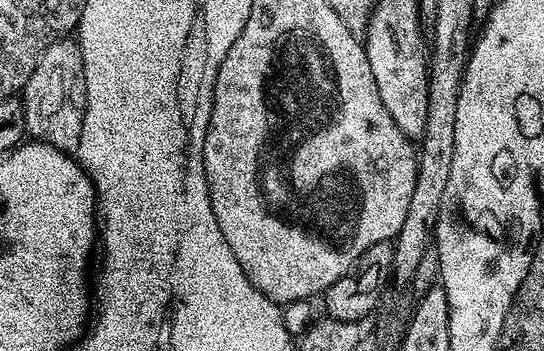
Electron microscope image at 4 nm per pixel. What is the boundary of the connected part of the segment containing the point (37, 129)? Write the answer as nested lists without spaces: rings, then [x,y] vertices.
[[[71,39],[54,41],[37,59],[33,75],[21,90],[23,123],[26,132],[36,141],[48,141],[64,151],[78,146],[83,116],[87,110],[87,92],[83,74],[83,56],[78,44]]]

